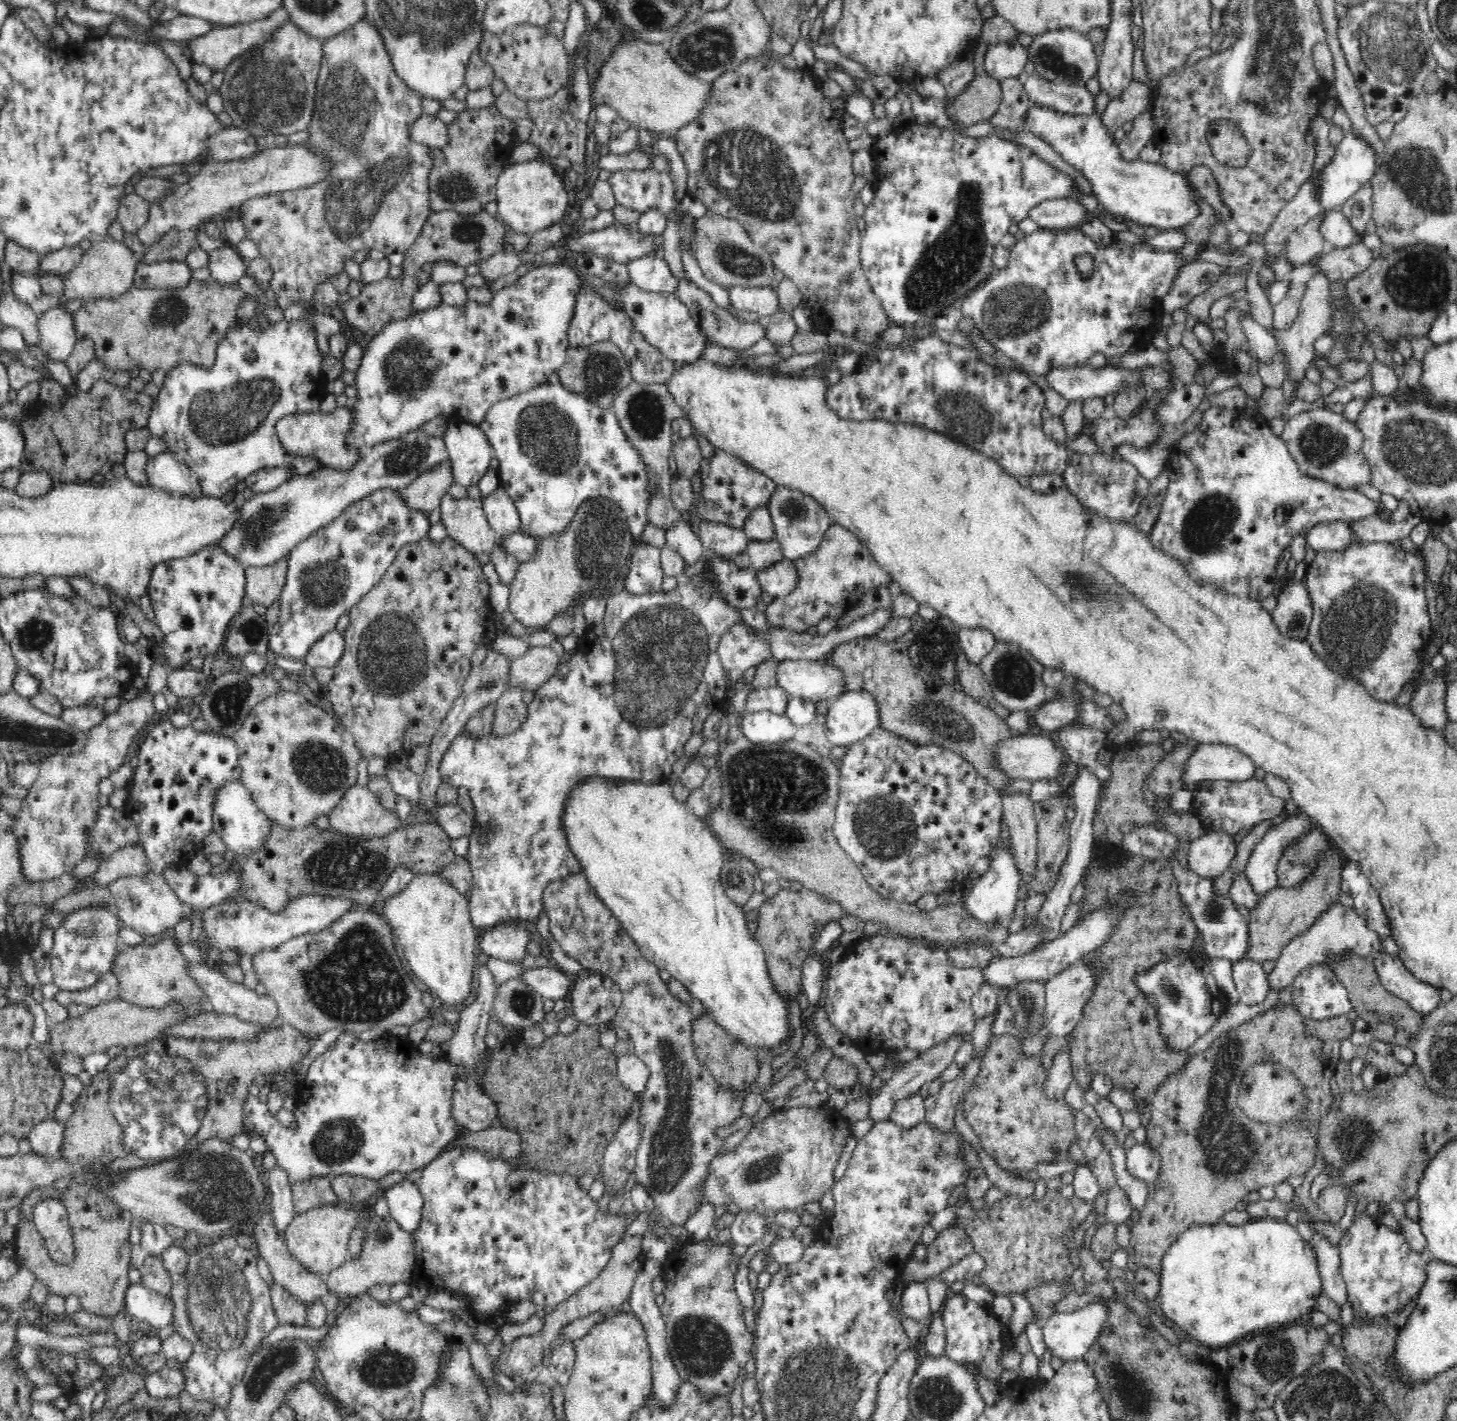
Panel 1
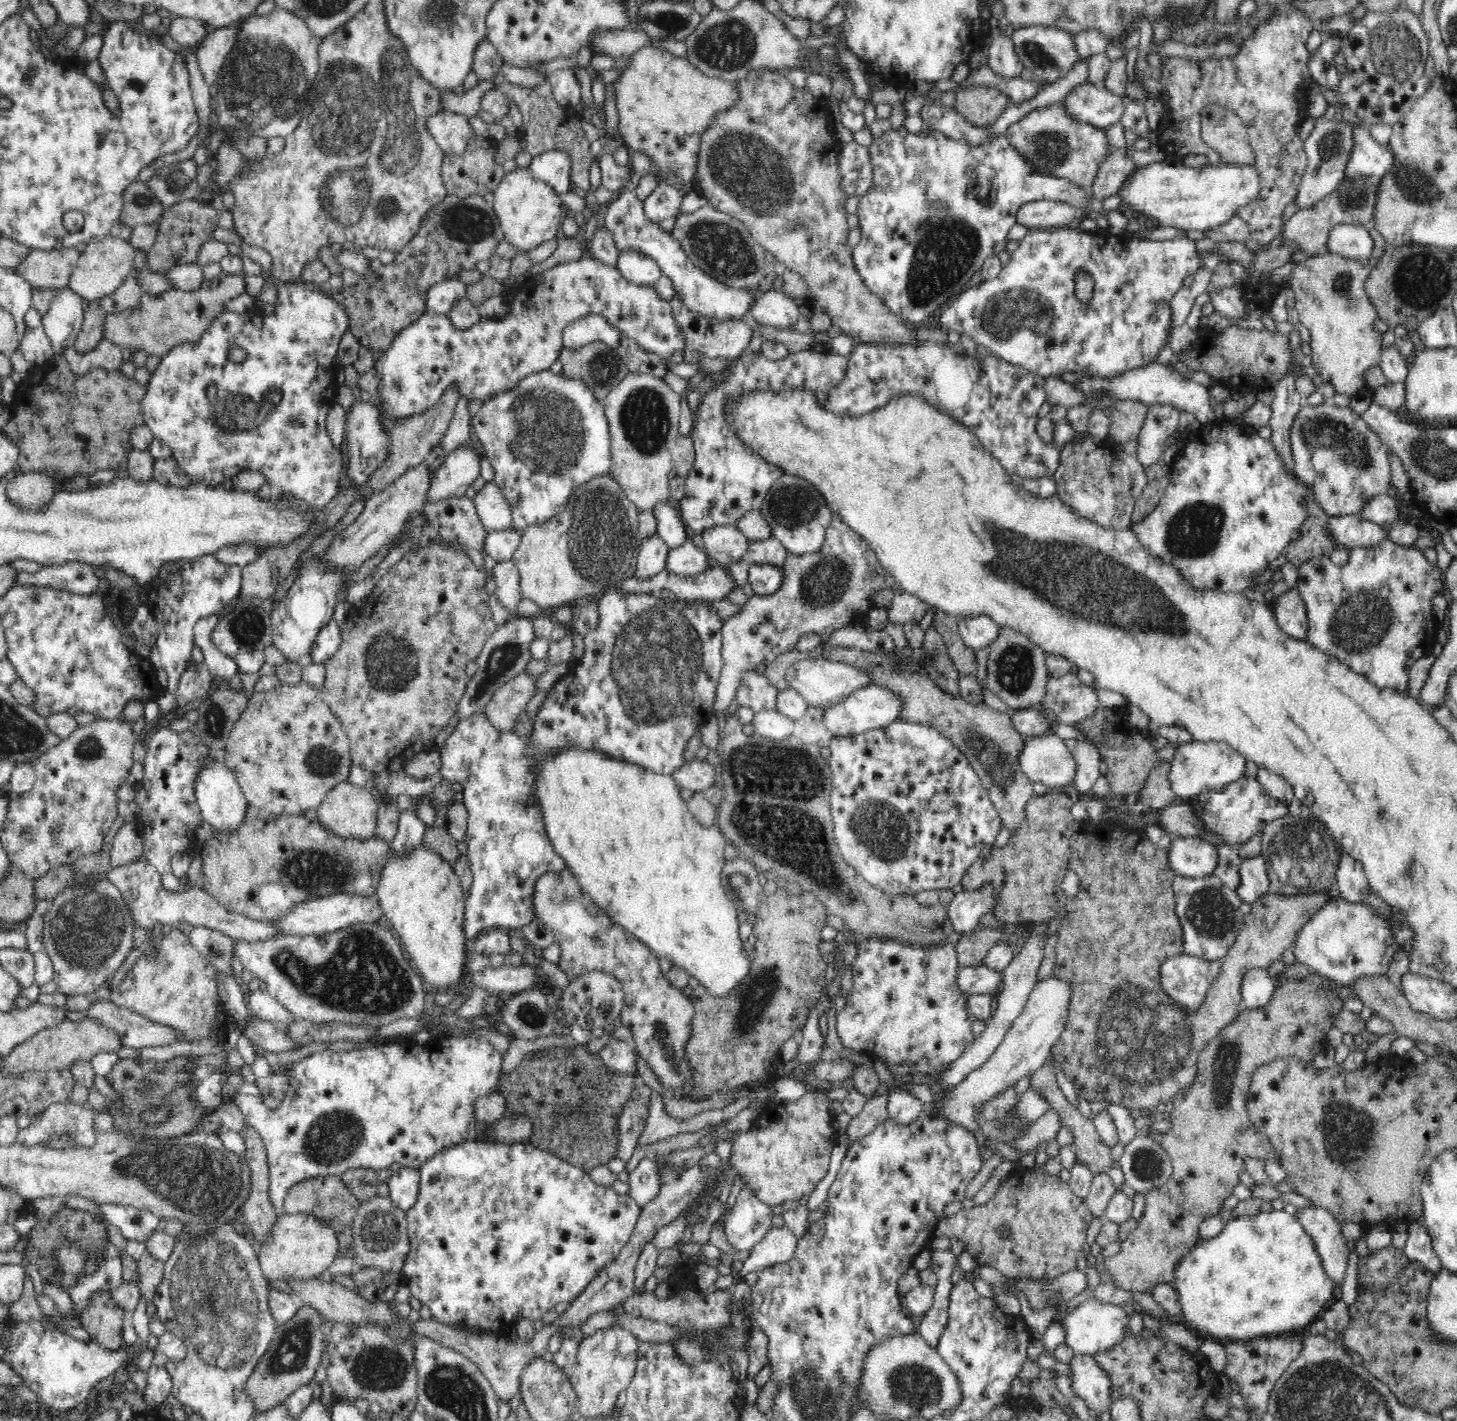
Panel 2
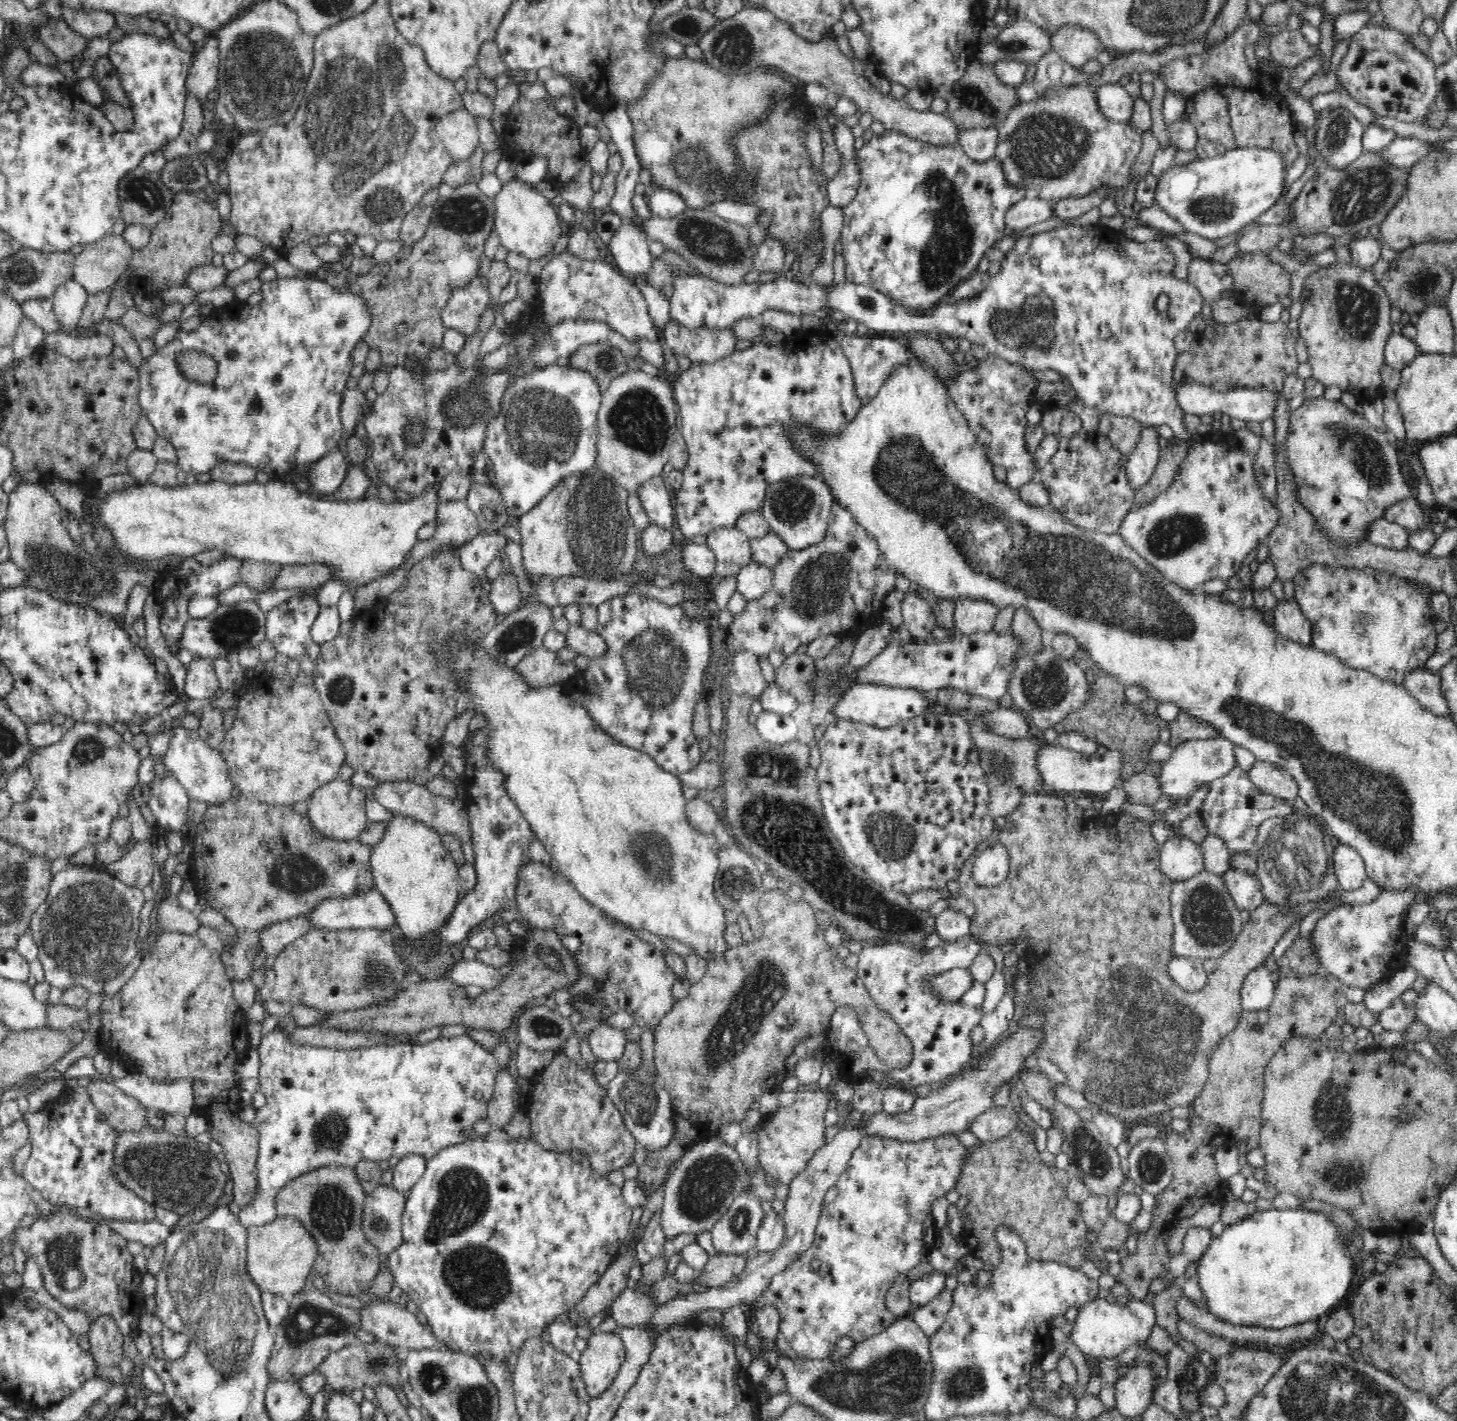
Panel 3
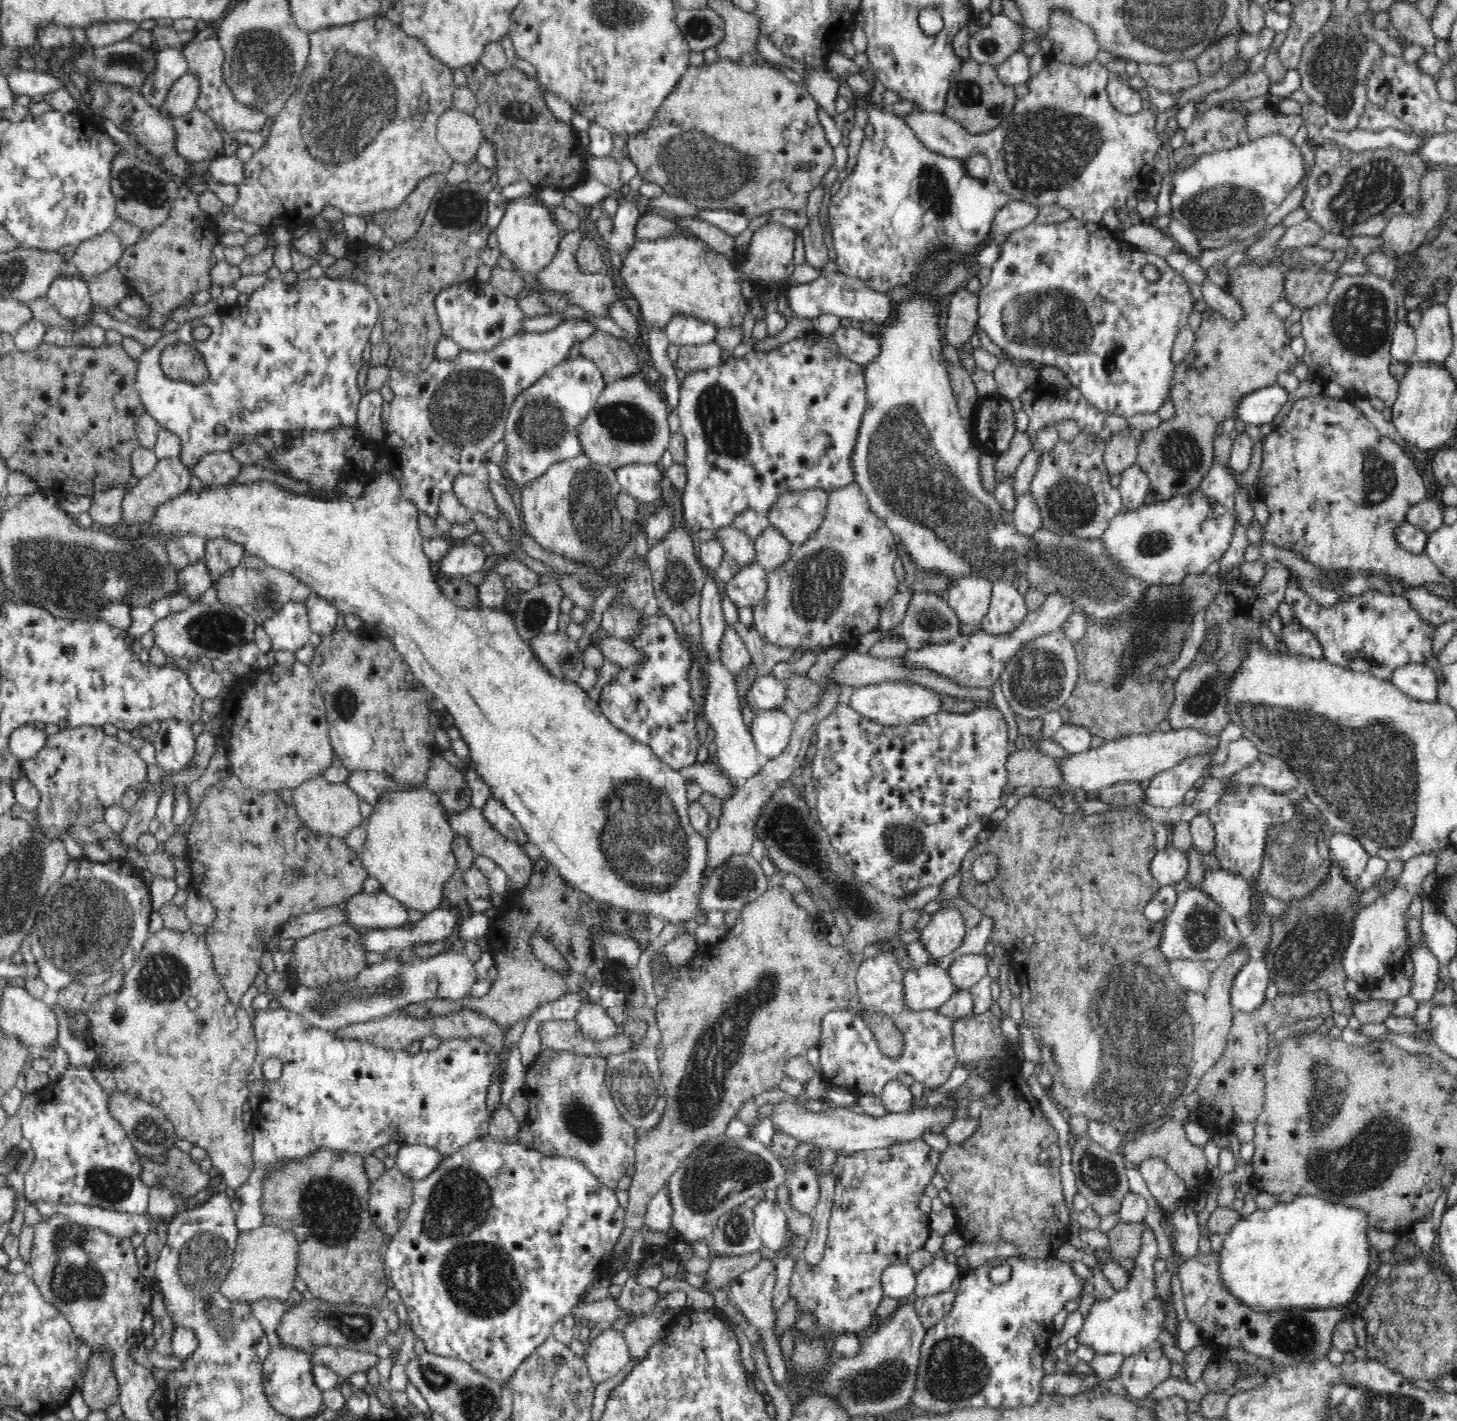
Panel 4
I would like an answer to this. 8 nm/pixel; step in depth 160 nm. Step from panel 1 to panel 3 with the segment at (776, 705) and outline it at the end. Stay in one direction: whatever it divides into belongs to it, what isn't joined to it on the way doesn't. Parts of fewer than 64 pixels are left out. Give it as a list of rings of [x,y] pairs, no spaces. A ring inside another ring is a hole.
[[[738,647],[730,656],[731,669],[729,672],[730,692],[748,693],[756,700],[765,689],[768,682],[760,670],[759,657]]]

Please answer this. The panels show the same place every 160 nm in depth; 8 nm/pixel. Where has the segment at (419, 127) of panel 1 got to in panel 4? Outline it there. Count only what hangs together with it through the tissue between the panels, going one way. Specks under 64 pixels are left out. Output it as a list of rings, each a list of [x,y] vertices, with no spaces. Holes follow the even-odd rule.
[[[450,108],[437,120],[437,141],[452,160],[468,163],[484,140],[481,126],[473,115]]]

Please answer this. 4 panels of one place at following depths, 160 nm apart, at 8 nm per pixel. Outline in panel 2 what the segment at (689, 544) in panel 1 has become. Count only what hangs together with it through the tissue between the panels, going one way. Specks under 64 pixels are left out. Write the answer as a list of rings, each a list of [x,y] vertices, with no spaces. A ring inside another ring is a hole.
[[[673,501],[658,503],[652,512],[656,518],[657,534],[670,549],[676,549],[688,542],[686,528],[682,524],[679,509]]]

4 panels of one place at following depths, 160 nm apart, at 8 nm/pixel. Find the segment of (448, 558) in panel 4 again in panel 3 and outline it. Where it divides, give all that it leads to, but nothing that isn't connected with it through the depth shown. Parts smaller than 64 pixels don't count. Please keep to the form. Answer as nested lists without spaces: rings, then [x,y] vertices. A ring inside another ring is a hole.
[[[496,531],[489,534],[477,534],[457,550],[456,555],[460,559],[460,566],[482,578],[486,566],[492,560],[500,559],[500,552],[506,547],[507,542],[508,538]]]

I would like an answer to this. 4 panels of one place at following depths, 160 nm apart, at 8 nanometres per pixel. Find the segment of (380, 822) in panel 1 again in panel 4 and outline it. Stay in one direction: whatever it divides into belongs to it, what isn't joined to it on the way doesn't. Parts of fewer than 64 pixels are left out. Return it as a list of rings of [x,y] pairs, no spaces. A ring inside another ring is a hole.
[[[322,776],[300,782],[292,792],[292,807],[305,827],[316,834],[345,837],[349,830],[362,826],[360,798],[346,784],[332,784]]]

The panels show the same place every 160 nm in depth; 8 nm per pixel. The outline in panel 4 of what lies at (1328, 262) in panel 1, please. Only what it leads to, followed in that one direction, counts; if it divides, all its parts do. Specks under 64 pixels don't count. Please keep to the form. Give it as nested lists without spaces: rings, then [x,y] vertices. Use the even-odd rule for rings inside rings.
[[[1367,272],[1366,274],[1355,276],[1344,275],[1342,277],[1338,277],[1334,284],[1332,284],[1332,289],[1330,289],[1330,292],[1328,292],[1328,297],[1321,304],[1315,305],[1314,307],[1311,307],[1303,312],[1301,319],[1301,335],[1304,337],[1306,345],[1303,361],[1310,368],[1311,377],[1318,378],[1324,384],[1335,382],[1348,392],[1357,391],[1361,395],[1369,398],[1378,397],[1380,400],[1383,400],[1386,407],[1391,407],[1395,403],[1399,391],[1399,380],[1390,374],[1390,364],[1392,364],[1393,361],[1390,352],[1392,348],[1392,336],[1396,322],[1398,322],[1398,306],[1396,304],[1397,297],[1395,292],[1396,289],[1392,288],[1392,286],[1386,280],[1383,280],[1381,277],[1378,277],[1373,273]]]

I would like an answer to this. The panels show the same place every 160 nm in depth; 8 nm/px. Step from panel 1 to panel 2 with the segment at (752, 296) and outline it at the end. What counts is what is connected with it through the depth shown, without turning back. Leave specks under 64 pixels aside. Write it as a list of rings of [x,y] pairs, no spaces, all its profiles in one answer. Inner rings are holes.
[[[771,287],[766,292],[758,292],[749,313],[762,325],[771,325],[785,329],[790,324],[796,324],[802,316],[800,308],[794,299],[790,299],[779,288]]]

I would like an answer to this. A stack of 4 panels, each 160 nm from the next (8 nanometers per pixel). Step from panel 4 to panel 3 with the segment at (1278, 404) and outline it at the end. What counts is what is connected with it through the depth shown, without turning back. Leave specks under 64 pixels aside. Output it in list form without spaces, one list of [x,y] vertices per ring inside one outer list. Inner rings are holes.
[[[1188,383],[1182,387],[1175,384],[1175,390],[1177,390],[1178,405],[1180,405],[1183,412],[1200,416],[1221,412],[1228,414],[1230,418],[1238,418],[1238,420],[1244,420],[1244,422],[1260,423],[1264,422],[1264,420],[1272,419],[1274,412],[1276,412],[1276,406],[1278,406],[1278,398],[1280,397],[1278,391],[1270,391],[1269,389],[1240,388],[1222,393],[1196,383]]]

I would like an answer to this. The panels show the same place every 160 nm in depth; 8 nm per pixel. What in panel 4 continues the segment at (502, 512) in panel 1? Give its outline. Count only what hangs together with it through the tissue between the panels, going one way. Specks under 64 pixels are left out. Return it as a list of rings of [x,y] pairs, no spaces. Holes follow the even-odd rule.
[[[459,474],[454,476],[452,491],[458,500],[474,511],[482,511],[491,518],[498,519],[498,509],[492,492],[487,484],[477,480],[474,475]]]

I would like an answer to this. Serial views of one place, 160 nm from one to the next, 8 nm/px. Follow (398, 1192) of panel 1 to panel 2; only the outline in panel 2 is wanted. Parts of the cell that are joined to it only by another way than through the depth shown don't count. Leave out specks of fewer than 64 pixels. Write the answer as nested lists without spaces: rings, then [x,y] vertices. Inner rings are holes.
[[[402,1166],[394,1168],[394,1173],[387,1182],[391,1201],[405,1214],[418,1202],[419,1182],[419,1169]]]

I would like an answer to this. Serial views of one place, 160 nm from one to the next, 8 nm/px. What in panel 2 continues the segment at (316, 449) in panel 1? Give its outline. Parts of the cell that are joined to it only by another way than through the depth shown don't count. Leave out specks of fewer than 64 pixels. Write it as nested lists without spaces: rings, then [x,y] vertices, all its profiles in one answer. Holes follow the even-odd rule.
[[[354,401],[345,414],[342,445],[346,445],[348,459],[346,461],[346,484],[366,484],[370,474],[380,468],[386,460],[386,452],[390,448],[390,432],[386,432],[381,424],[380,412],[373,402]]]

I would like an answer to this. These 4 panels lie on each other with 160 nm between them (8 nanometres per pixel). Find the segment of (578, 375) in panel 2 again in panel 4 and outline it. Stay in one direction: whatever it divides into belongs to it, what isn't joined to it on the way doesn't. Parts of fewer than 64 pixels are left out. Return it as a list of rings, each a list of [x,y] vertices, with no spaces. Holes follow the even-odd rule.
[[[594,331],[581,342],[581,354],[598,365],[606,384],[642,373],[638,367],[638,356],[628,339]]]

